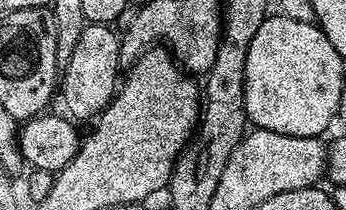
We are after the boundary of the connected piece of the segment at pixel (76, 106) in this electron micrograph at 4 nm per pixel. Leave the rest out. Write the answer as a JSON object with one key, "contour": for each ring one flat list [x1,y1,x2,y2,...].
{"contour":[[90,22,81,30,81,39,73,46,73,54,69,57,69,66,61,69,61,79,57,84,57,92,63,95,66,115,76,121,94,121,99,113,107,108,107,103,115,97,117,85,121,80,119,63,120,33,114,27]]}

